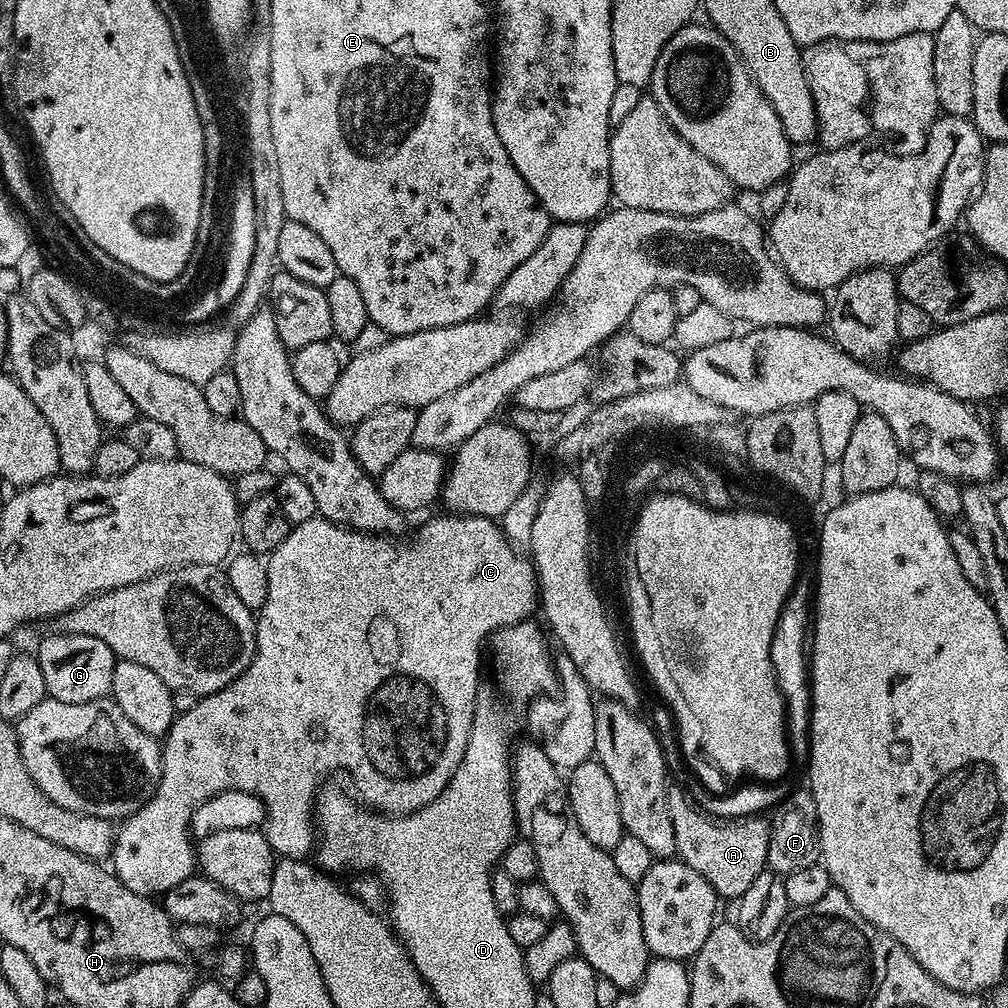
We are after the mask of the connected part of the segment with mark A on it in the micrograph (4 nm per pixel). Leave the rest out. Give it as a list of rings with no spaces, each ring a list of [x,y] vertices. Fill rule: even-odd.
[[[676,786],[668,789],[668,809],[674,822],[676,856],[683,860],[686,866],[698,870],[698,874],[702,874],[702,878],[710,882],[717,897],[740,897],[743,892],[750,890],[754,878],[766,871],[770,827],[767,819],[759,815],[729,818],[709,814],[703,807],[695,808],[688,801],[687,794]]]

